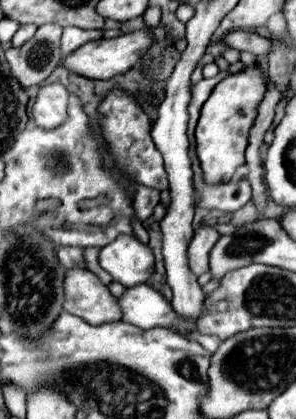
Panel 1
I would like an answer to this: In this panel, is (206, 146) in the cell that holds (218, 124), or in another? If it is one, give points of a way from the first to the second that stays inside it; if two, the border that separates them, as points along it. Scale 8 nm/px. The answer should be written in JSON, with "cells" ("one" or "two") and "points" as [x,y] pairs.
{"cells":"one","points":[[216,139]]}

